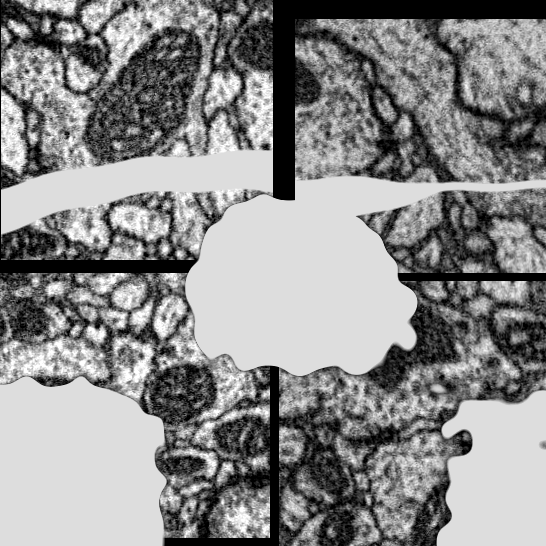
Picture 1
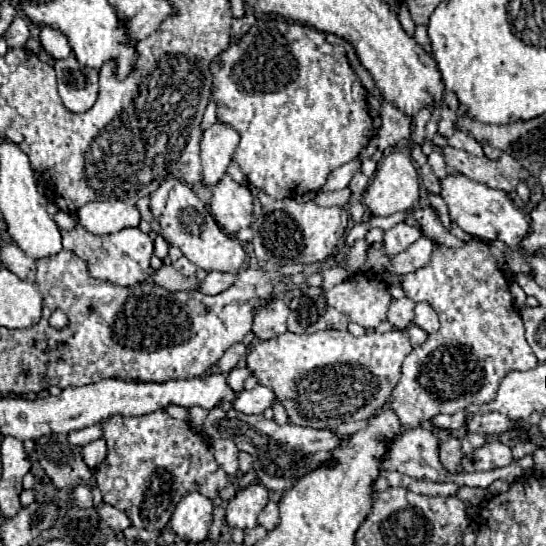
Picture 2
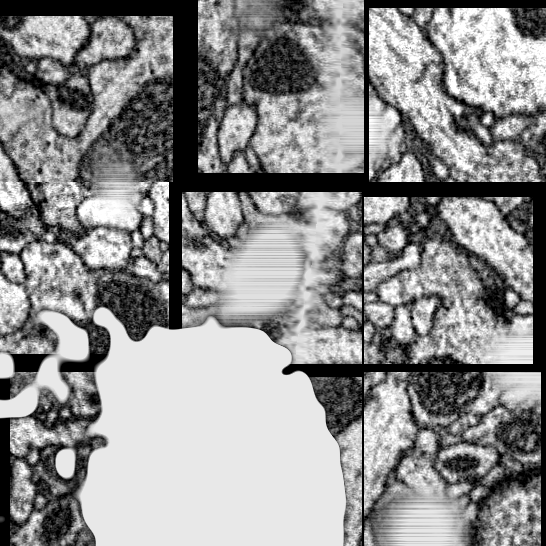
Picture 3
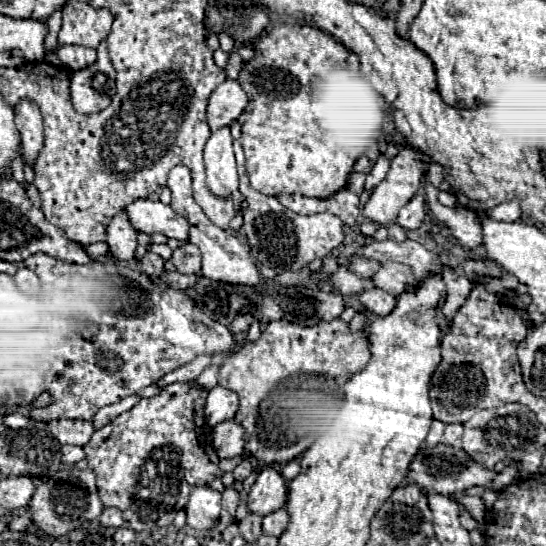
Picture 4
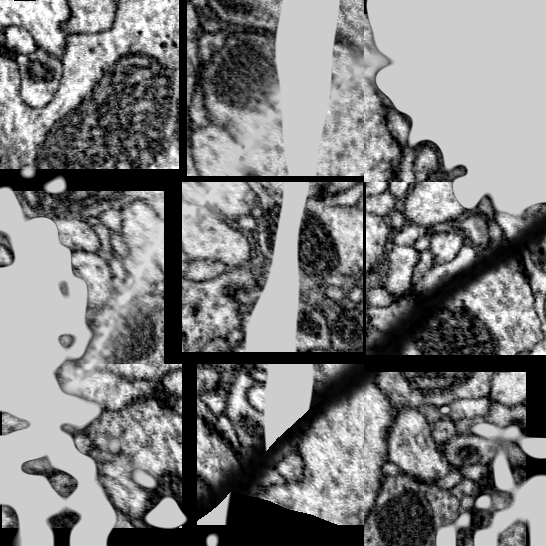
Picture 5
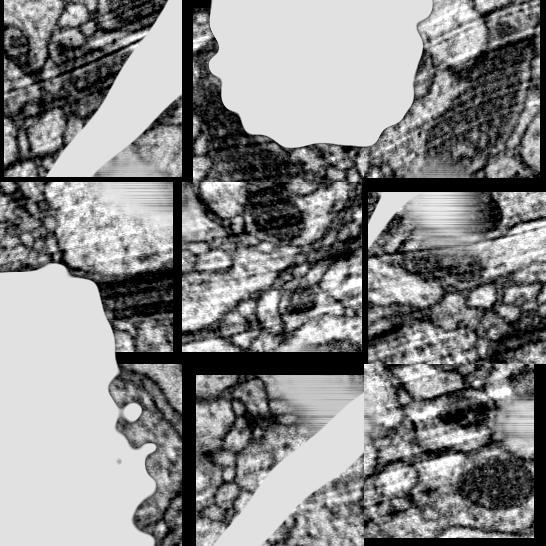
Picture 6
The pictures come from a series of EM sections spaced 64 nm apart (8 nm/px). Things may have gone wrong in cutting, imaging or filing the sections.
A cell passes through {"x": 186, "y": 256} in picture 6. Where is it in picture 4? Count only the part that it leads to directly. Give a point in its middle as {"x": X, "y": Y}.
{"x": 153, "y": 265}

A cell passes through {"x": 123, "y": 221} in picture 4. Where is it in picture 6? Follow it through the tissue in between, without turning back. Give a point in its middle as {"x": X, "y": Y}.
{"x": 461, "y": 422}

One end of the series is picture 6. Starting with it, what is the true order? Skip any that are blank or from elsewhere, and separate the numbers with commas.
6, 2, 5, 3, 1, 4

